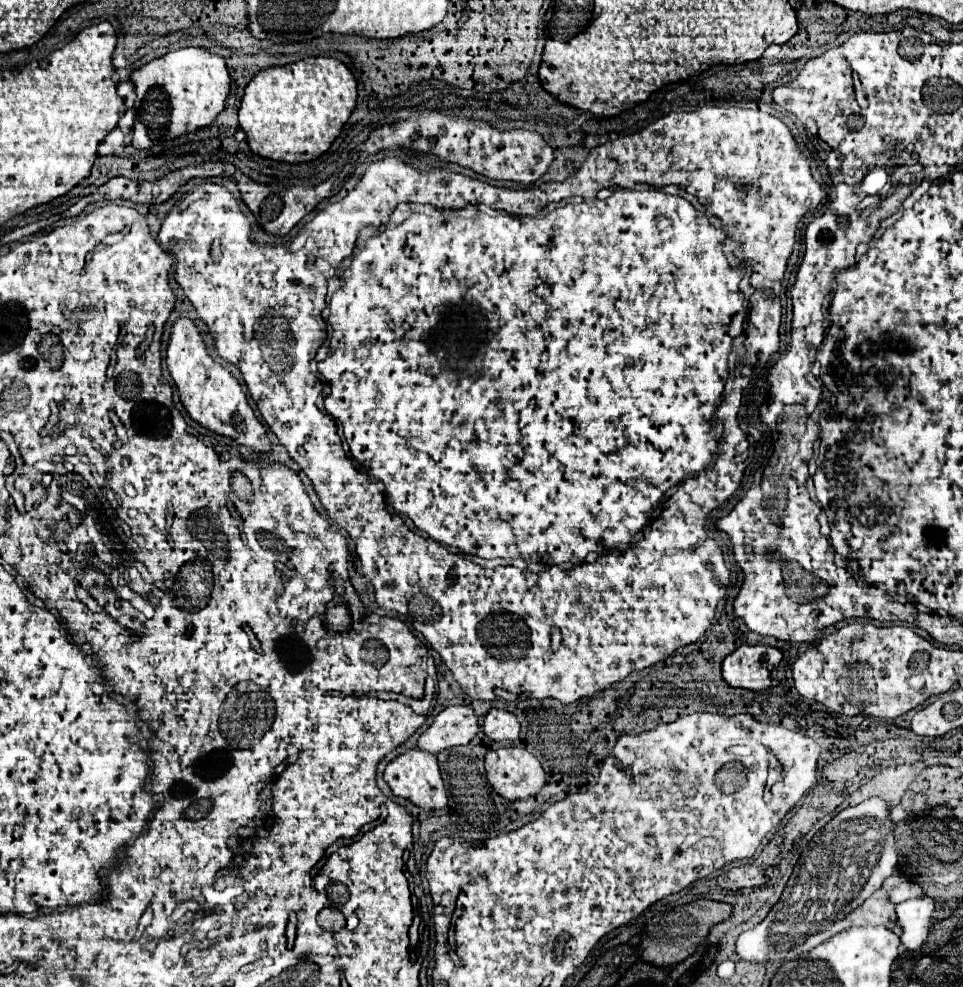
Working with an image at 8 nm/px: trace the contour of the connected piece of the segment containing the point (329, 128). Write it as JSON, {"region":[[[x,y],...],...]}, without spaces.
{"region":[[[308,56],[304,60],[260,70],[244,90],[244,98],[238,110],[240,128],[246,132],[246,140],[252,152],[284,162],[308,162],[324,154],[342,126],[350,118],[356,106],[356,80],[344,62],[330,56]]]}

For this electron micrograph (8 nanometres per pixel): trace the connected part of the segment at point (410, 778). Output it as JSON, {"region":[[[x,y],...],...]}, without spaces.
{"region":[[[412,748],[412,750],[400,754],[398,758],[394,758],[384,770],[384,780],[392,788],[394,796],[408,798],[410,802],[414,802],[416,806],[420,806],[424,810],[440,810],[448,802],[436,756],[430,752],[422,752],[420,748]]]}

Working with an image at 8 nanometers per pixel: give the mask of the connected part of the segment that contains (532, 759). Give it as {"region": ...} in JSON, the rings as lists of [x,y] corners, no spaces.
{"region":[[[500,746],[486,754],[486,776],[506,800],[534,796],[544,786],[544,770],[534,754],[522,746]]]}

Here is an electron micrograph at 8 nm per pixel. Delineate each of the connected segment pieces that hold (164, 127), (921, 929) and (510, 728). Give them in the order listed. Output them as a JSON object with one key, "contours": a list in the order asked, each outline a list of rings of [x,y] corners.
{"contours":[[[[186,46],[140,66],[130,80],[136,86],[136,122],[132,128],[132,144],[142,150],[156,140],[170,140],[184,132],[210,126],[224,110],[224,100],[230,90],[226,60],[208,48]]],[[[922,896],[906,900],[896,906],[896,914],[902,926],[901,944],[910,952],[920,950],[926,938],[930,936],[934,898]]],[[[492,708],[484,718],[484,732],[490,740],[512,742],[520,734],[520,722],[512,712],[502,708]]]]}

